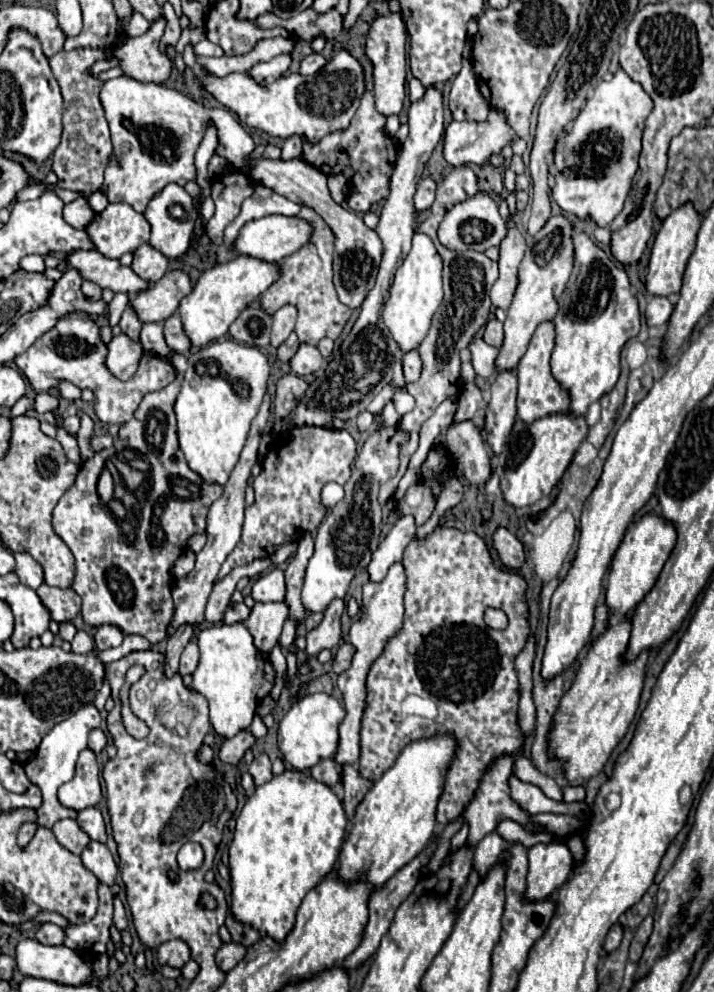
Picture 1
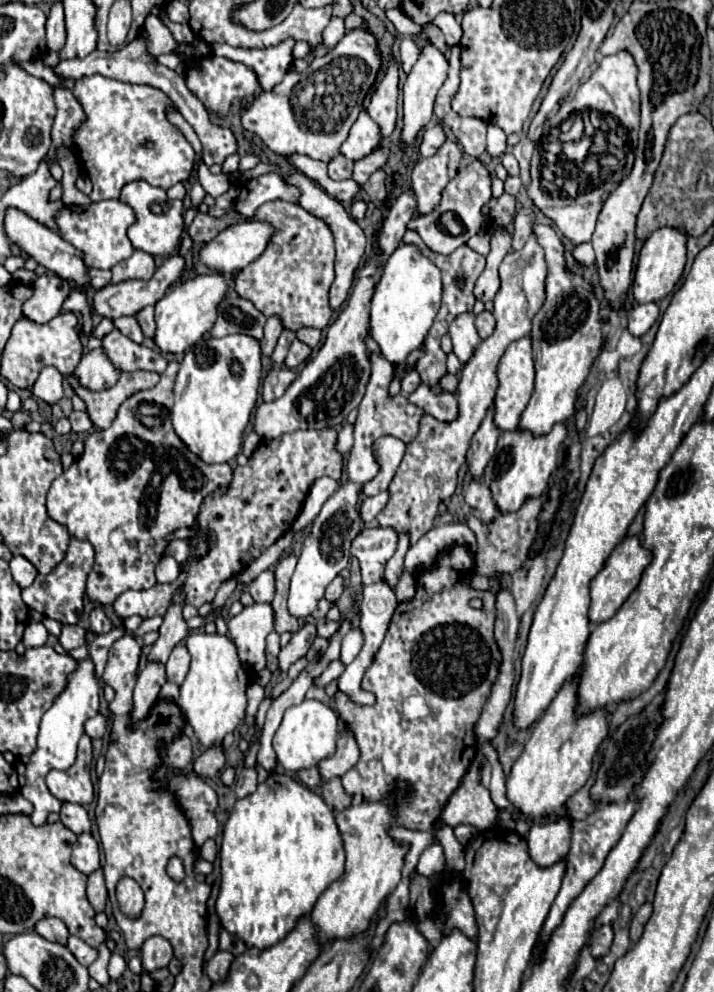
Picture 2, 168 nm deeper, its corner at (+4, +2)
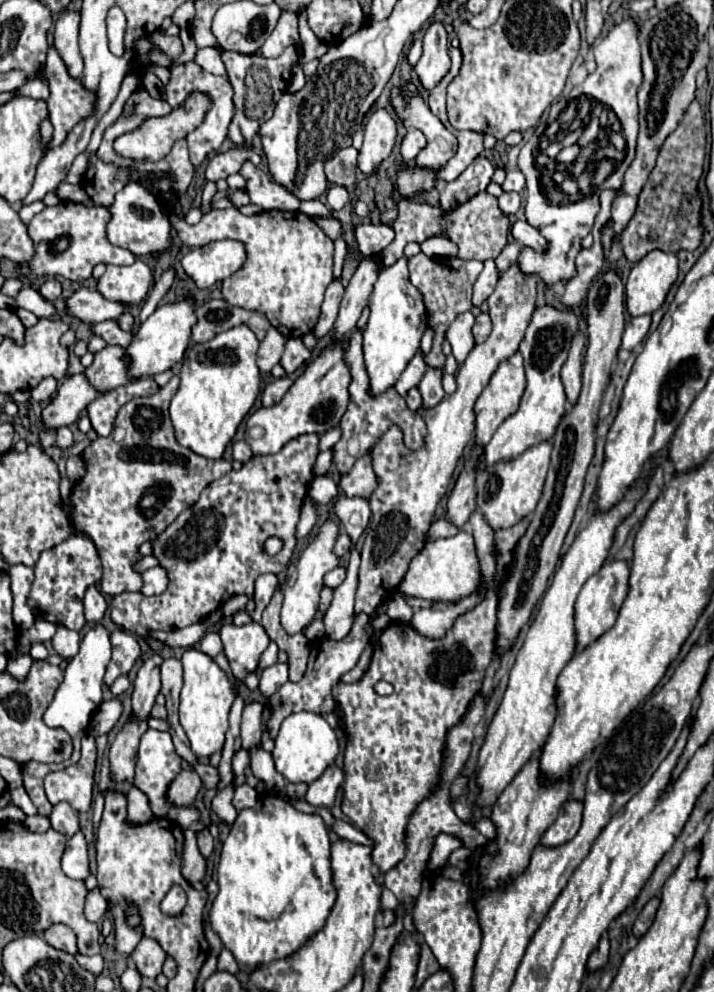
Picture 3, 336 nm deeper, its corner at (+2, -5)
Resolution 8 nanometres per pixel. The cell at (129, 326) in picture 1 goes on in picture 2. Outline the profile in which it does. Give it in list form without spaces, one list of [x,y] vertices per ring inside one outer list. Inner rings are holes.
[[[116,329],[104,337],[102,347],[118,371],[148,369],[148,371],[164,373],[168,365],[168,359],[160,351],[150,349],[146,345],[138,345],[126,335],[120,335],[120,331]]]

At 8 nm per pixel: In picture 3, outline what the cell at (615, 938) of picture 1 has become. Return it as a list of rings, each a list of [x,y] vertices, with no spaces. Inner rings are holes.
[[[604,934],[602,938],[600,938],[600,942],[598,942],[598,946],[596,946],[596,950],[590,954],[590,958],[588,958],[588,970],[592,972],[592,970],[598,970],[598,968],[602,968],[606,962],[608,962],[608,936]]]

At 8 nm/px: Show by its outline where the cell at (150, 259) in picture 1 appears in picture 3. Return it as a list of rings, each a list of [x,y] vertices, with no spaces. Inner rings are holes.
[[[140,258],[130,266],[108,266],[98,278],[96,290],[112,302],[124,306],[138,306],[154,282],[152,270]]]

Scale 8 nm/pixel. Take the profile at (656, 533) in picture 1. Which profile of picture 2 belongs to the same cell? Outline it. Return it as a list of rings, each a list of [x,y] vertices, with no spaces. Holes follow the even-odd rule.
[[[636,535],[626,537],[612,551],[612,555],[606,561],[606,567],[592,579],[592,587],[590,587],[590,597],[592,597],[592,603],[590,603],[590,621],[592,623],[598,625],[598,623],[608,621],[622,607],[622,603],[628,599],[628,595],[638,587],[640,577],[642,577],[642,573],[644,573],[644,569],[648,567],[650,561],[652,561],[652,551],[648,551],[644,547],[644,543]]]

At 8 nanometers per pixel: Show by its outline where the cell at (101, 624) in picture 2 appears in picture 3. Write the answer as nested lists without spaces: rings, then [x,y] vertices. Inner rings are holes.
[[[90,586],[84,594],[84,608],[88,622],[100,622],[106,612],[106,600],[96,586]]]

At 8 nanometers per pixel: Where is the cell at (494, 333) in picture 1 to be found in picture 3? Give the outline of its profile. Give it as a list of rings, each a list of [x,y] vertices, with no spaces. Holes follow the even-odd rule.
[[[480,312],[480,314],[476,316],[474,328],[472,328],[472,334],[474,334],[474,340],[476,340],[476,344],[482,344],[482,342],[488,338],[490,330],[492,330],[492,322],[490,322],[490,316],[488,316],[488,312]]]

